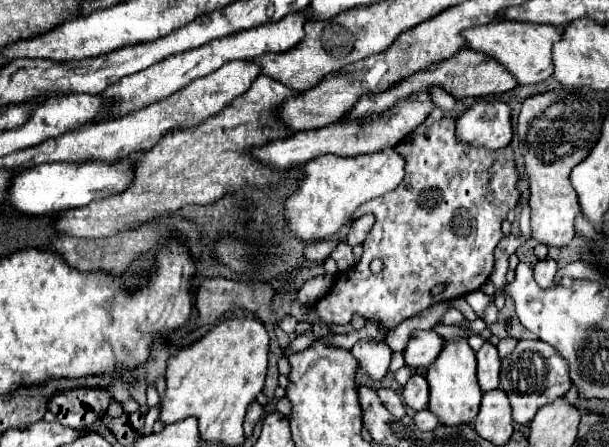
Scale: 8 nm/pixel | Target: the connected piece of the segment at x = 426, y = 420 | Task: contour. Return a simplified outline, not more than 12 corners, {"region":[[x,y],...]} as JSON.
{"region":[[424,409],[414,415],[422,431],[436,429],[440,421],[432,411]]}

